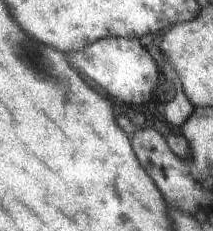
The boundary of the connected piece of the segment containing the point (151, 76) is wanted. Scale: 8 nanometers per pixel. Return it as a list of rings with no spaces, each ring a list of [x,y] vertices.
[[[113,37],[97,41],[95,45],[88,46],[82,51],[68,54],[73,66],[81,70],[91,80],[99,82],[110,95],[127,102],[127,104],[147,104],[151,102],[155,90],[159,90],[161,70],[155,62],[151,52],[135,38]]]

